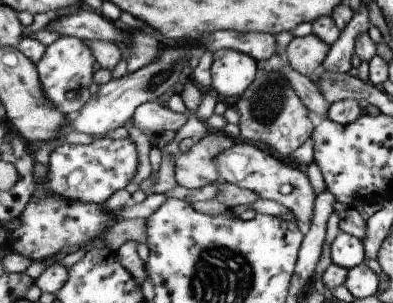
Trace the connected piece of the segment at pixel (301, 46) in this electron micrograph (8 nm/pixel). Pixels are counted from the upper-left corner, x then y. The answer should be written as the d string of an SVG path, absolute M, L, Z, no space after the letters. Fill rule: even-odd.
M311 33L304 37L294 37L284 51L288 63L294 69L300 74L315 77L326 60L328 50L330 50L330 44L324 44L316 34Z

